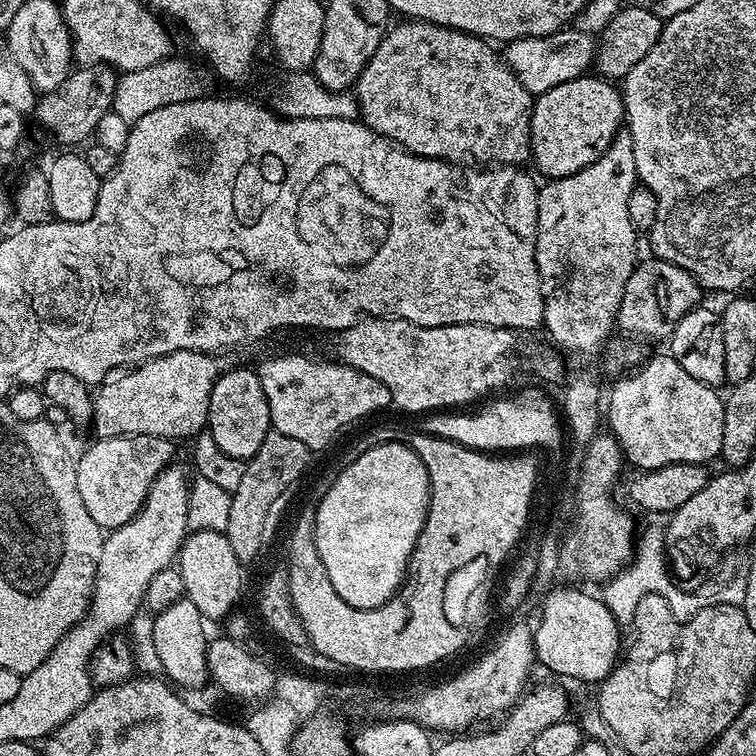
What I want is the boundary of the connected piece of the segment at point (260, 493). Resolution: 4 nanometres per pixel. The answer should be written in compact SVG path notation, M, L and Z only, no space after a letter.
M270 430L254 454L243 465L244 473L231 493L229 524L223 533L228 537L230 547L241 565L248 566L251 560L260 556L260 551L271 542L280 528L280 519L292 500L292 487L304 476L308 468L310 453L298 438L289 438L275 430Z

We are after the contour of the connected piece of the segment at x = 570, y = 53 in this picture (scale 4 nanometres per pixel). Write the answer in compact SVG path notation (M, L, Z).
M569 26L549 36L527 36L507 41L502 55L504 61L512 67L512 73L526 86L533 97L541 96L546 90L554 90L554 86L562 86L562 82L570 82L574 78L585 75L593 67L596 59L598 40L593 33L580 32L575 26Z

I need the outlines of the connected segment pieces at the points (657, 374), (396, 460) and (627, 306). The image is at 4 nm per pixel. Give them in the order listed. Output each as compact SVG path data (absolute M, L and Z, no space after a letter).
M670 354L645 359L642 366L619 378L621 380L613 386L612 393L606 396L606 424L612 427L609 428L611 435L619 440L625 457L631 463L633 460L637 469L649 472L667 464L708 464L719 457L724 402L713 385L698 382L698 378L686 374Z
M402 443L372 447L342 470L318 502L312 537L335 593L355 609L381 608L399 593L408 562L428 516L429 476L425 464L412 448Z
M655 258L641 259L635 270L632 272L630 282L626 282L626 290L622 294L622 306L616 315L616 328L624 331L623 335L628 338L639 338L641 341L660 340L671 337L672 327L683 318L688 312L701 307L702 287L697 280L682 266L674 266L674 262L666 262Z

